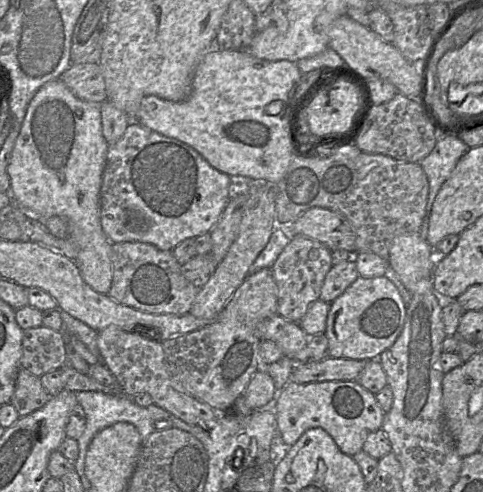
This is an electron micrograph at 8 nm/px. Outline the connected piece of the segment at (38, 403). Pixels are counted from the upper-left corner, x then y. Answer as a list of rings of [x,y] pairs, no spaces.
[[[21,368],[17,374],[15,389],[9,403],[15,407],[21,417],[44,406],[50,397],[40,377]]]

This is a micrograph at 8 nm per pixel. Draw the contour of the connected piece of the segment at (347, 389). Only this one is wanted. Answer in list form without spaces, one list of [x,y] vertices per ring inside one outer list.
[[[357,381],[288,382],[273,401],[278,434],[285,447],[292,446],[306,430],[322,428],[332,437],[340,451],[351,457],[362,451],[370,433],[381,429],[385,414],[375,394]]]

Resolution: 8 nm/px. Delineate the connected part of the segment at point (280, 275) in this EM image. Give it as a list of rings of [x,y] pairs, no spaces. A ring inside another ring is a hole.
[[[295,235],[271,267],[277,286],[277,313],[289,321],[298,323],[309,306],[319,300],[321,287],[331,267],[332,251],[328,247],[315,239]]]

